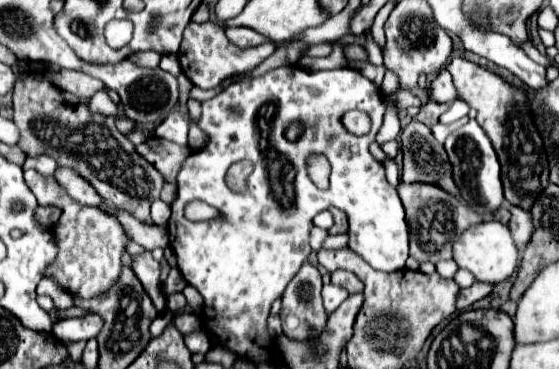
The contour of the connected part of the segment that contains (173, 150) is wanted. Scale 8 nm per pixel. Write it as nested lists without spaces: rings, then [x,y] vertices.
[[[151,137],[147,139],[147,143],[137,145],[135,149],[143,159],[147,159],[165,177],[165,181],[171,181],[171,183],[177,181],[177,173],[183,161],[187,159],[187,155],[191,153],[187,145],[177,145],[161,137]]]

